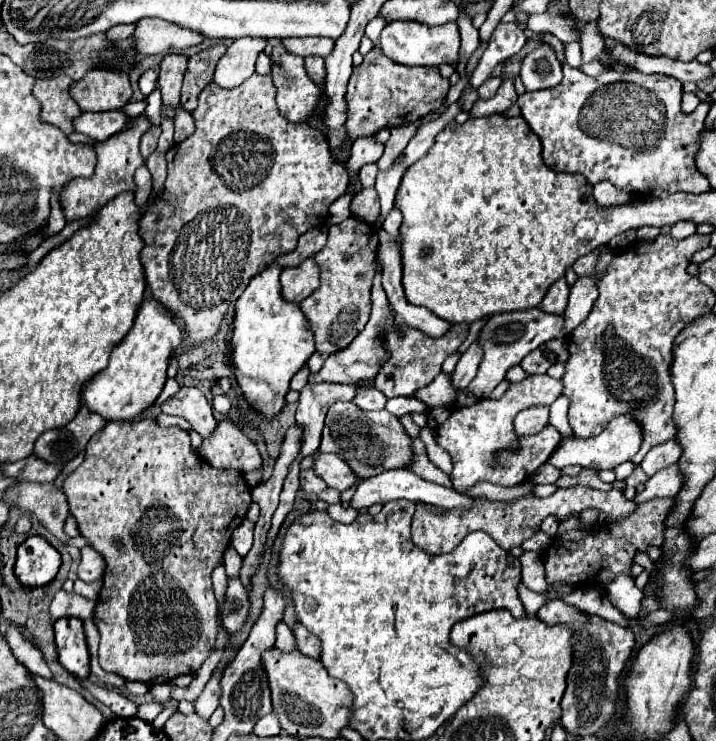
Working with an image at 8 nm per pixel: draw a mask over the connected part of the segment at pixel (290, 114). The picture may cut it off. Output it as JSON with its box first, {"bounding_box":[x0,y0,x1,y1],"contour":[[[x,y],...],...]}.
{"bounding_box":[272,43,322,121],"contour":[[[280,43],[272,51],[272,79],[278,89],[278,109],[288,121],[308,121],[322,97],[320,87],[308,77],[302,57],[292,57],[280,49]]]}

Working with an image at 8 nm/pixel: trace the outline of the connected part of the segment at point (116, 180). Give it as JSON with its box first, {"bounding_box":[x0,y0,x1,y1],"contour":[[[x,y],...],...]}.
{"bounding_box":[62,115,150,221],"contour":[[[142,115],[132,119],[132,125],[126,127],[122,133],[110,137],[108,141],[102,141],[96,145],[98,153],[98,165],[96,173],[90,179],[76,179],[68,183],[62,191],[62,207],[66,221],[74,221],[86,215],[96,213],[100,207],[104,207],[108,201],[112,201],[120,193],[134,193],[136,183],[134,183],[134,169],[138,169],[145,164],[145,159],[140,154],[140,137],[144,131],[148,131],[150,121]]]}

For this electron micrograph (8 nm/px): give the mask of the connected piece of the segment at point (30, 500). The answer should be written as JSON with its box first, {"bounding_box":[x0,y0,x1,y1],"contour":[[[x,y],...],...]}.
{"bounding_box":[6,481,89,549],"contour":[[[20,481],[6,491],[10,507],[32,513],[38,521],[62,543],[82,549],[89,545],[84,537],[69,538],[64,535],[64,519],[68,517],[68,499],[62,489],[52,483],[28,483]]]}

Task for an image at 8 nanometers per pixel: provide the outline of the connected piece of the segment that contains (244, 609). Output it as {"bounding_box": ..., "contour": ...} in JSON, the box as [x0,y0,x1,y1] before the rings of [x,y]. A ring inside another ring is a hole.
{"bounding_box":[224,579,250,633],"contour":[[[230,579],[228,581],[228,591],[226,591],[226,603],[224,603],[224,627],[228,633],[238,633],[242,625],[246,623],[250,613],[250,601],[244,585],[240,585],[240,579]]]}

